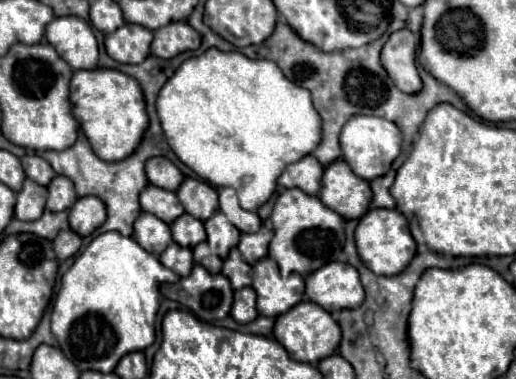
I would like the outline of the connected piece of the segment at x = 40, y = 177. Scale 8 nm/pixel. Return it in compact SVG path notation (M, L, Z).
M27 153L25 157L21 157L21 163L23 163L23 167L25 167L27 177L33 179L35 183L49 185L51 179L55 177L53 167L49 167L49 163L47 163L45 159L41 159L39 155L35 155L35 153Z

